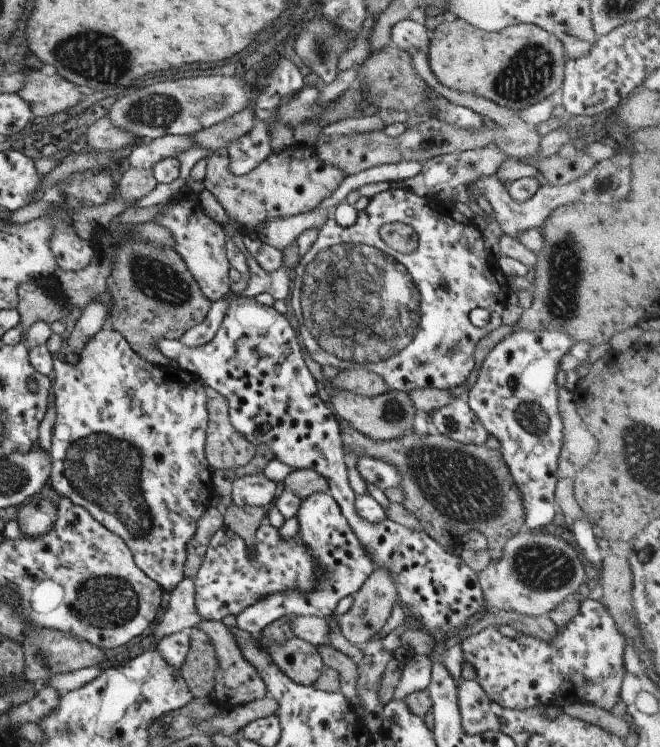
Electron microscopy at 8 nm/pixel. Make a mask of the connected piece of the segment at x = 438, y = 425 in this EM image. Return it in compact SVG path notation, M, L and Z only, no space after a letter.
M465 397L430 412L433 431L462 444L484 445L489 432L472 412Z

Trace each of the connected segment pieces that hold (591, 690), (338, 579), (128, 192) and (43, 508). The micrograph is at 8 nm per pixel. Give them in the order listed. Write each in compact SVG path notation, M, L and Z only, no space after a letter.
M589 596L582 601L572 620L563 627L557 627L557 633L549 641L525 634L520 634L517 638L506 637L497 627L490 625L478 634L466 637L461 642L461 649L464 662L474 667L476 682L479 682L494 702L504 708L523 711L536 707L563 707L576 701L586 701L610 711L621 700L626 640L606 608L595 598Z
M330 492L314 493L302 500L297 512L299 535L317 565L317 583L313 589L273 592L245 608L237 617L237 626L257 637L275 620L286 615L328 618L340 600L355 594L375 569L371 552L365 551L361 540L341 513Z
M130 167L119 181L116 197L121 196L125 201L138 201L152 192L156 184L152 169Z
M41 496L31 497L18 508L15 519L24 538L34 539L50 532L56 522L56 507Z

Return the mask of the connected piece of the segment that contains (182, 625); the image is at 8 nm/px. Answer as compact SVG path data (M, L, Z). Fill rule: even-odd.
M183 578L171 591L170 598L164 619L154 631L153 643L156 645L166 636L190 630L203 619L196 612L195 582L192 578Z

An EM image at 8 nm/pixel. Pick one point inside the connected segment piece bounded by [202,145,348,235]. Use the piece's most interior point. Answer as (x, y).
(294, 181)

